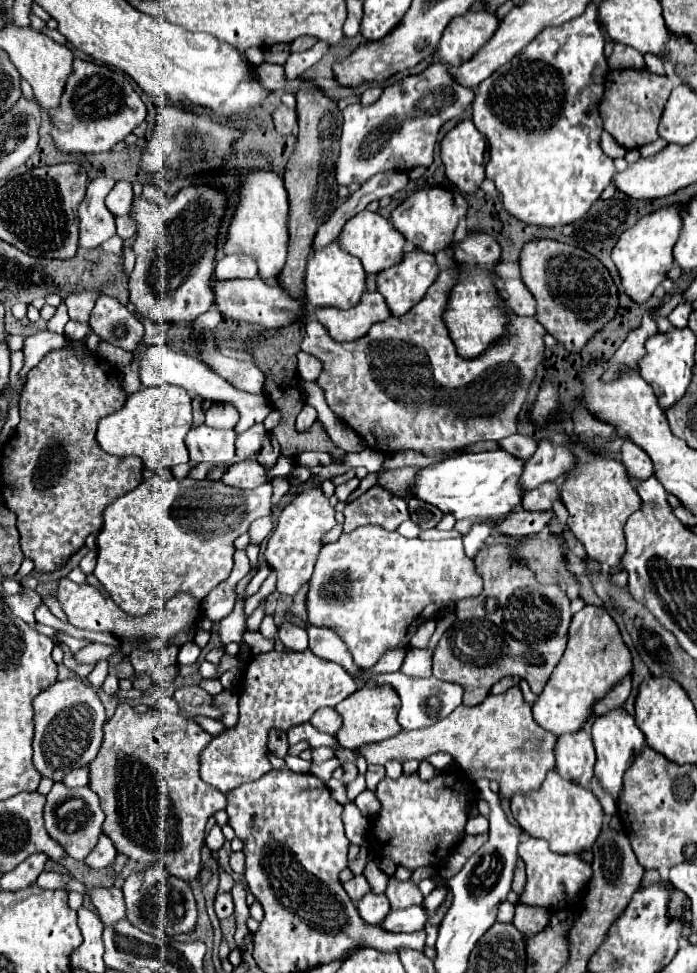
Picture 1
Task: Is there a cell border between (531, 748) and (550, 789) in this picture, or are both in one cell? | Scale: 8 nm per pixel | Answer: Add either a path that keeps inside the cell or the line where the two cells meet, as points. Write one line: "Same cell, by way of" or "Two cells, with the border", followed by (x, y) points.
Two cells, with the border (510, 800), (516, 793), (527, 793), (539, 789), (546, 775), (551, 770), (555, 770)

